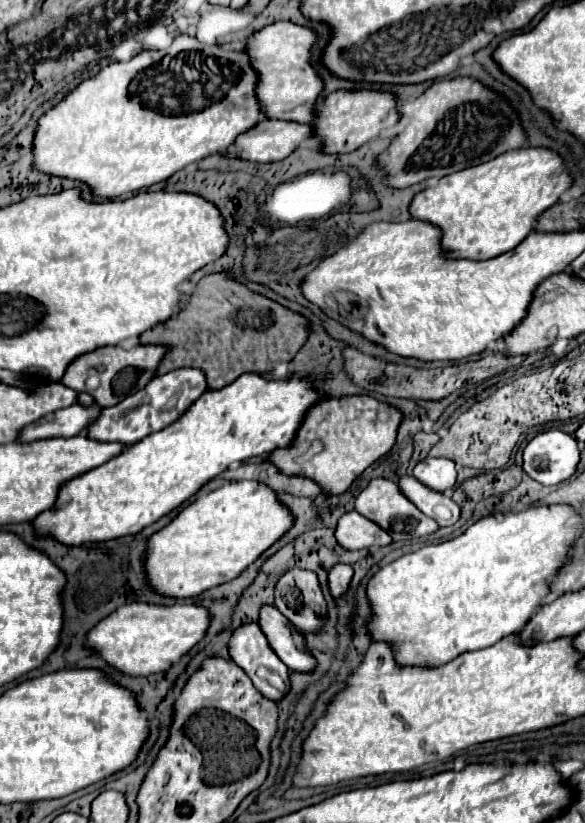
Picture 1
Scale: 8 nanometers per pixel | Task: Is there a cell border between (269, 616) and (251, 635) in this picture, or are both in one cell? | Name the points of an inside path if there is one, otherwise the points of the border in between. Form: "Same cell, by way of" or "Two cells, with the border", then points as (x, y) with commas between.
Two cells, with the border (258, 623), (260, 630), (262, 630), (266, 640), (268, 640), (268, 644), (270, 644), (270, 648), (274, 650), (276, 656), (289, 668), (289, 671)

